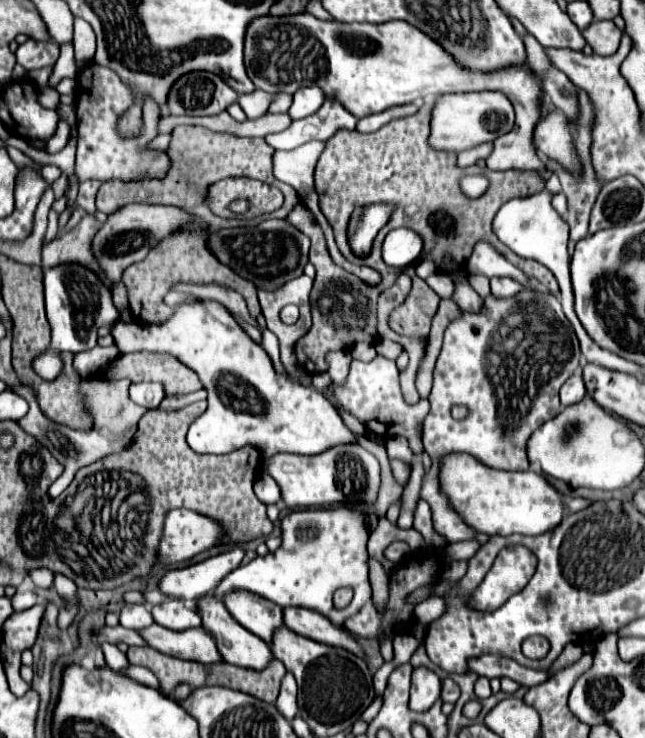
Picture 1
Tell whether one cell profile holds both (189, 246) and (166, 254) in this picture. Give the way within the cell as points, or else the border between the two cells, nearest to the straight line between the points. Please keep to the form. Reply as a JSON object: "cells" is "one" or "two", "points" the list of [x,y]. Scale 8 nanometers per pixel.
{"cells":"one","points":[[177,249]]}

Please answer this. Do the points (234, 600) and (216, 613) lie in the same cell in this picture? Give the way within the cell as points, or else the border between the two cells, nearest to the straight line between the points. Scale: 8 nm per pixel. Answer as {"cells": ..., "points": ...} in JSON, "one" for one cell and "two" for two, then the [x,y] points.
{"cells":"two","points":[[222,598],[227,611],[245,629],[248,629],[257,637],[263,639],[265,643],[269,644]]}

